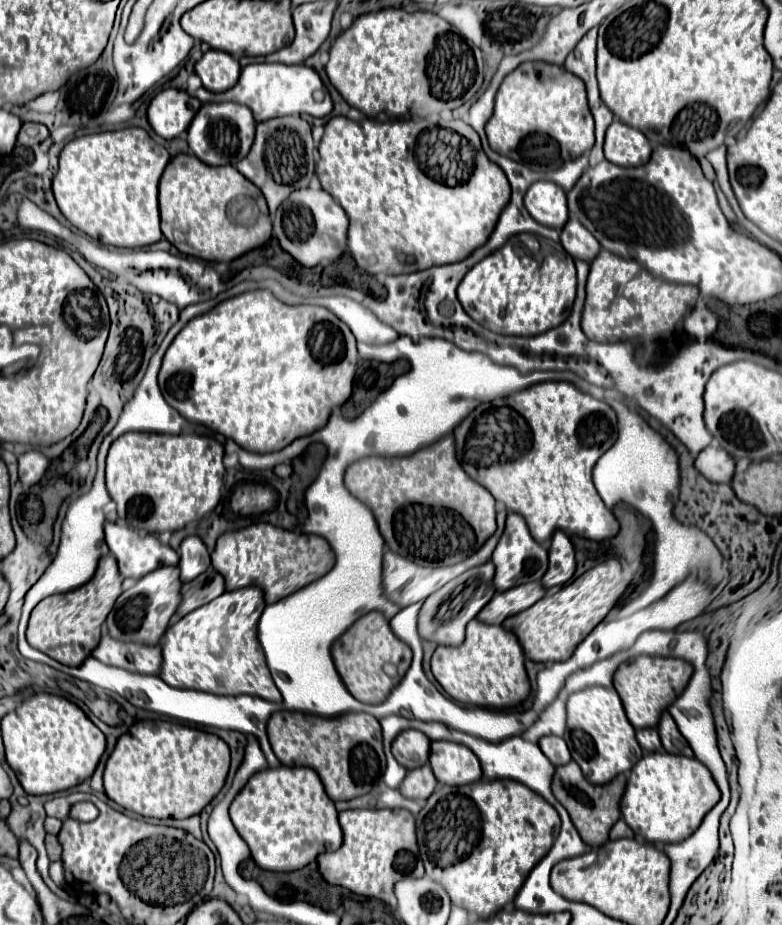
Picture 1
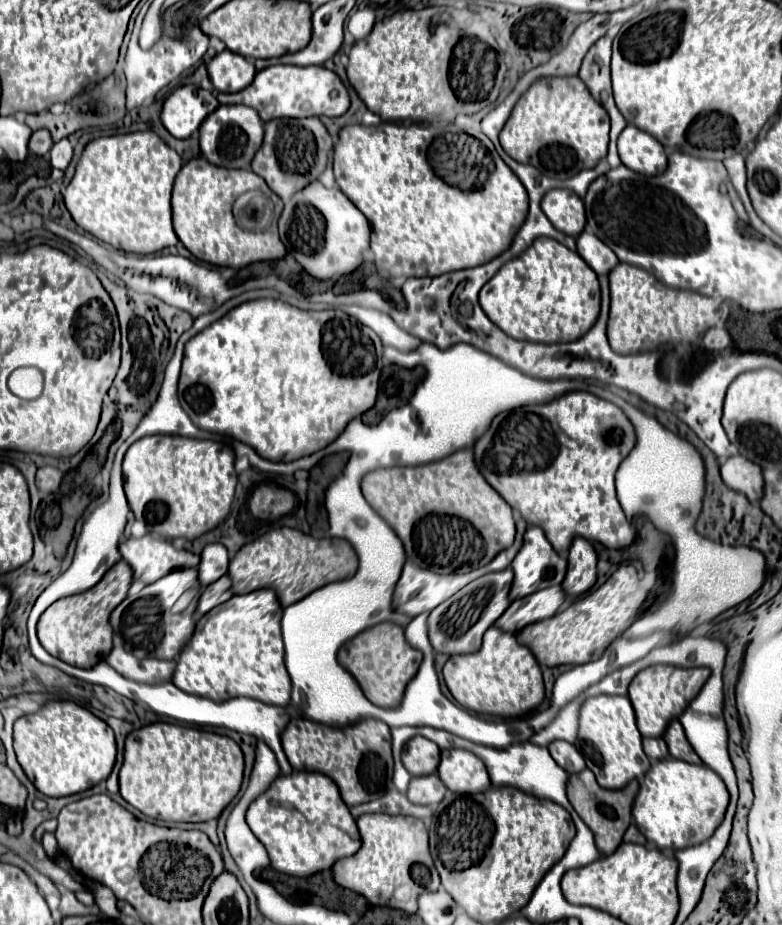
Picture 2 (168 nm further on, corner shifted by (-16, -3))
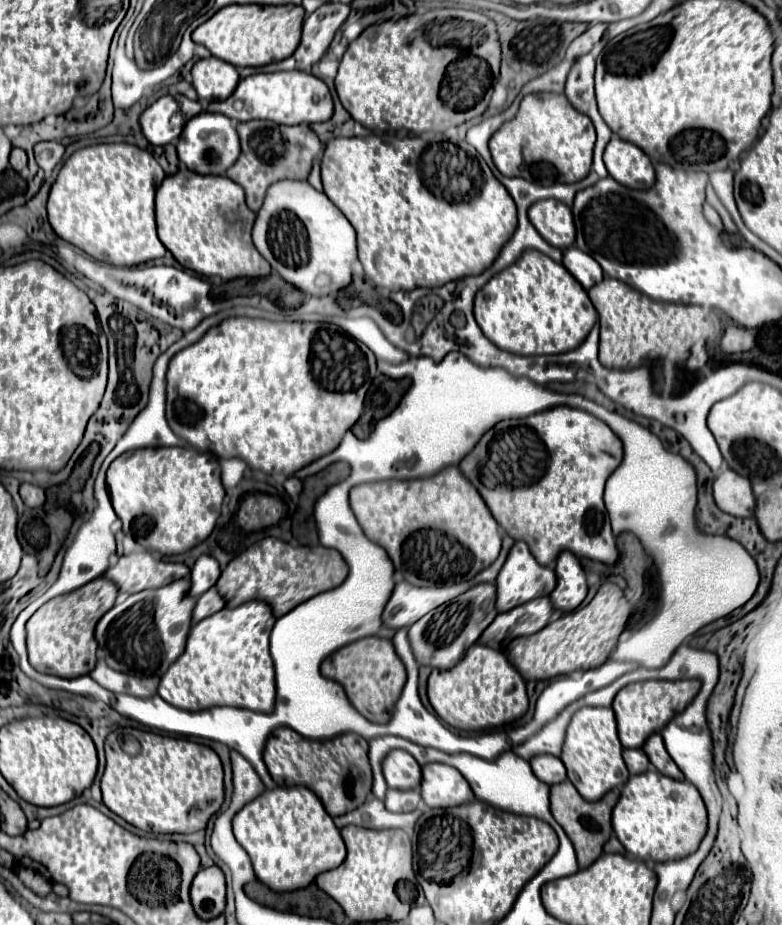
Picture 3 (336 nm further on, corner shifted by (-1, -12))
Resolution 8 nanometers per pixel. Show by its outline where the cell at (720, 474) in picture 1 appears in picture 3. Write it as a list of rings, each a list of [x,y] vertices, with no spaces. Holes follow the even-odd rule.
[[[725,469],[713,481],[713,497],[721,511],[735,517],[751,517],[755,509],[755,495],[751,491],[749,479]]]

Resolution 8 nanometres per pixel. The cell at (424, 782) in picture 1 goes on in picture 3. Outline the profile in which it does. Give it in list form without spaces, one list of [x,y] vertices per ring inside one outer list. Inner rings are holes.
[[[389,789],[387,797],[385,797],[385,807],[393,813],[401,813],[401,811],[415,811],[421,803],[421,795],[417,791],[397,791],[397,789]]]

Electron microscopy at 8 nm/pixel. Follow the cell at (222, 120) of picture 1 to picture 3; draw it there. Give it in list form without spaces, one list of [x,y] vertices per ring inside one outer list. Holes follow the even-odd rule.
[[[199,113],[197,117],[189,119],[185,125],[179,143],[177,143],[179,159],[187,165],[187,169],[201,173],[201,175],[225,175],[225,171],[237,161],[239,157],[239,135],[235,121],[221,113]]]

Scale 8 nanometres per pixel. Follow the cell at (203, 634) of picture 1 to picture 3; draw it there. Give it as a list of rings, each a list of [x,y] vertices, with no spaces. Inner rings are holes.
[[[247,601],[235,609],[223,607],[219,613],[213,613],[203,621],[195,623],[189,631],[187,647],[183,655],[161,677],[159,695],[167,703],[187,711],[201,711],[213,705],[231,705],[231,707],[271,713],[275,705],[275,671],[269,655],[269,633],[273,625],[275,625],[275,617],[271,613],[271,607],[263,601]]]

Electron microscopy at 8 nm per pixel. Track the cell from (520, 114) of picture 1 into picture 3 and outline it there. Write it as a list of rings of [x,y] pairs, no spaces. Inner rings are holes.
[[[531,93],[521,99],[513,121],[501,125],[489,149],[495,167],[507,177],[523,177],[537,185],[577,183],[591,171],[595,127],[589,117],[575,111],[563,93]]]

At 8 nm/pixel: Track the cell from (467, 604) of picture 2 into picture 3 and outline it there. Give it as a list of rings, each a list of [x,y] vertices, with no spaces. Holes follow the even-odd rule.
[[[479,583],[459,597],[429,611],[409,627],[409,643],[419,665],[431,665],[437,669],[449,669],[465,651],[479,639],[479,635],[497,617],[495,611],[495,583]]]

